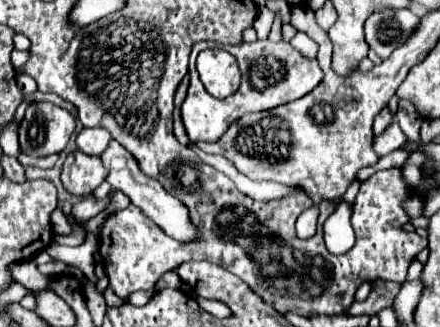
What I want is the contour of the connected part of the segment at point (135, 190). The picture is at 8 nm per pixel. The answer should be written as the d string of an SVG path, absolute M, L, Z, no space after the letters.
M116 140L110 142L110 146L104 150L104 154L100 156L104 162L104 168L108 170L108 178L106 182L112 186L112 190L120 190L124 192L132 204L136 204L138 208L142 208L142 212L152 218L156 224L168 235L172 236L178 242L190 242L190 240L198 240L198 229L192 224L187 207L177 198L166 192L164 187L158 180L152 180L148 176L142 174L142 170L138 168L138 162L134 160L134 156L120 146Z

